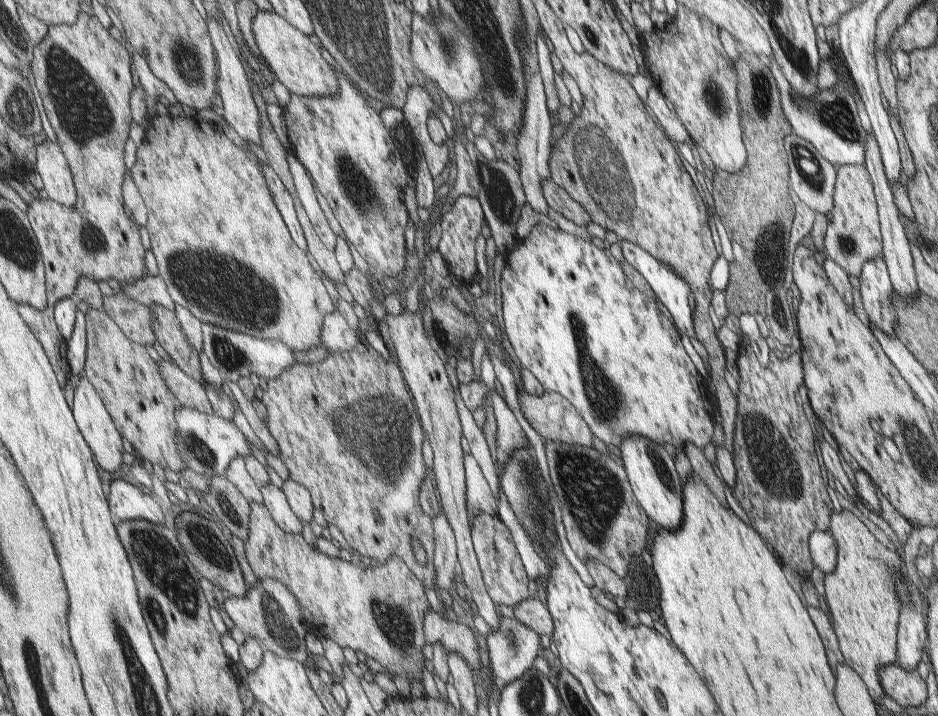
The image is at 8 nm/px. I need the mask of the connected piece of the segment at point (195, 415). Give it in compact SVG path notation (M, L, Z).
M181 407L176 416L181 430L180 446L183 460L187 460L189 468L198 474L205 474L209 477L224 477L227 468L231 466L231 462L237 456L247 457L251 455L251 448L249 448L251 443L245 434L237 428L237 424L234 424L233 420L186 407Z

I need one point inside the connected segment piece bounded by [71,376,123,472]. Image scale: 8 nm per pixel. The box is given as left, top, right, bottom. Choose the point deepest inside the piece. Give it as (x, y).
(96, 424)

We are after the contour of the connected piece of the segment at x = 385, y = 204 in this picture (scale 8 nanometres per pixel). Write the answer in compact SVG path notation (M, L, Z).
M340 68L338 72L341 76L339 96L313 97L291 94L284 109L291 149L311 174L315 187L325 197L350 246L355 248L373 272L389 277L401 276L405 273L407 261L405 230L409 222L409 212L403 202L403 192L407 186L407 168L403 164L403 156L391 136L391 131L387 130L379 116L380 112L365 100L365 96L353 86Z

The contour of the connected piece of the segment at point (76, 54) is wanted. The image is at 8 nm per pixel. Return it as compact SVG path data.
M85 12L79 14L79 19L73 25L57 24L49 28L45 39L34 46L30 70L42 97L45 113L55 133L56 142L63 148L63 154L73 172L77 204L64 209L55 206L48 198L45 200L36 198L26 211L37 236L43 262L45 262L49 307L46 310L38 310L29 304L21 303L19 314L32 328L33 334L39 338L39 342L45 348L56 370L60 386L64 387L67 386L72 372L67 358L69 346L55 320L57 302L63 298L74 297L77 284L82 277L95 281L116 280L124 287L142 280L149 274L147 262L145 262L147 250L141 242L139 225L133 224L132 216L125 208L125 200L123 200L123 182L127 174L125 146L129 140L131 124L133 124L131 94L135 84L131 74L131 54L127 52L127 48L121 46L117 40L113 40L113 36L109 34L109 28L104 28L99 18Z

